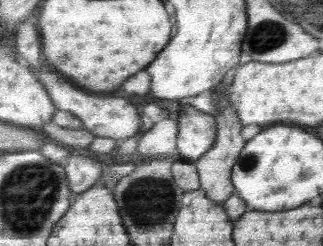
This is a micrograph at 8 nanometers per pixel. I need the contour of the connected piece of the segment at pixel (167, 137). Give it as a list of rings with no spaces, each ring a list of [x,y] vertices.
[[[174,115],[156,122],[152,128],[140,136],[137,153],[142,159],[166,155],[177,152],[178,124]]]

